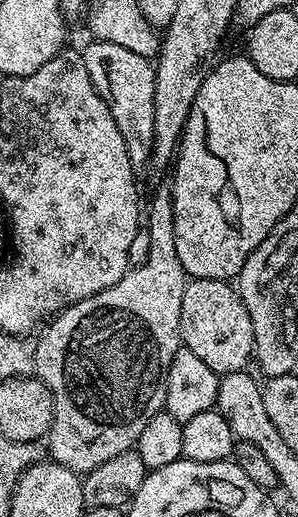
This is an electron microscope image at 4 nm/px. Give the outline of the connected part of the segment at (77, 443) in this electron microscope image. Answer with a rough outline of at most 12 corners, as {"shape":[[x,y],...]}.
{"shape":[[169,187],[148,258],[34,344],[48,456],[131,451],[163,411],[188,283]]}

